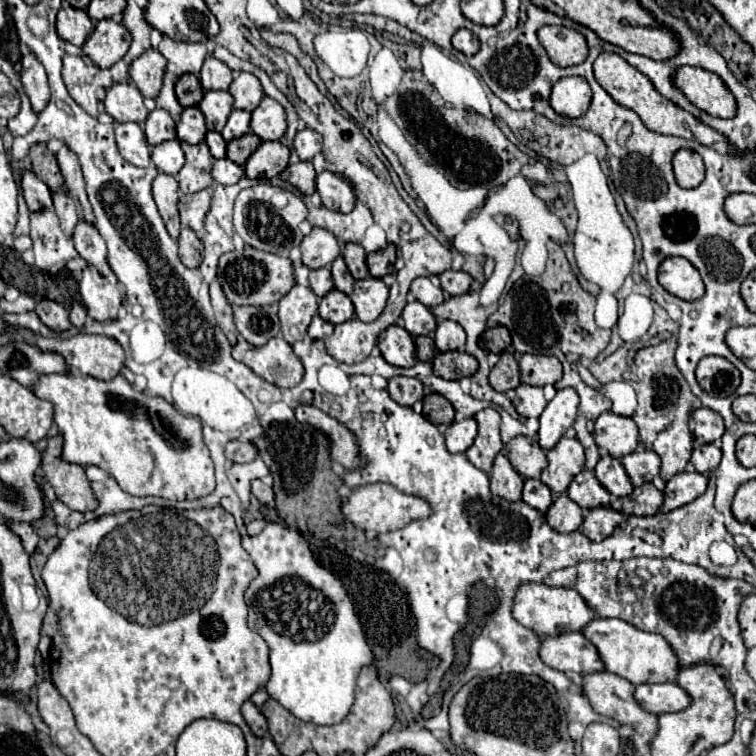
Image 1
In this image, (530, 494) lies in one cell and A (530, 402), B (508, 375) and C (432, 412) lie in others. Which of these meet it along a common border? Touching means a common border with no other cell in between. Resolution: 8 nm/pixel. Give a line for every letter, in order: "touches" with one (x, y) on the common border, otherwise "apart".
A: apart
B: apart
C: apart

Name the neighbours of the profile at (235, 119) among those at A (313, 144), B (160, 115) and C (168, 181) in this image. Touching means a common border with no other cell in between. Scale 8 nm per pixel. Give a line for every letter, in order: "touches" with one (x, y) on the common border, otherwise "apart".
A: apart
B: apart
C: apart

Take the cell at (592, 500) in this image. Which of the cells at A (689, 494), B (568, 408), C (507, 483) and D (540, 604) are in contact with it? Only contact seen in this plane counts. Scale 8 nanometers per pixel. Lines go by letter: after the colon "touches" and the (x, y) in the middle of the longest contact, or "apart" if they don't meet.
A: apart
B: apart
C: apart
D: apart

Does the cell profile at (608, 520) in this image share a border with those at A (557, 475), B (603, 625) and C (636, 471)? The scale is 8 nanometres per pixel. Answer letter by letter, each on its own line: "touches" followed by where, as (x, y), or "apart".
A: apart
B: apart
C: apart

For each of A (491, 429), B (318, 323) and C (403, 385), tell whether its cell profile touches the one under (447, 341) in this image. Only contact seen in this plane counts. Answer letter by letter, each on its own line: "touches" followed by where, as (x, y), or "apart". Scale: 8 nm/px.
A: apart
B: apart
C: apart

